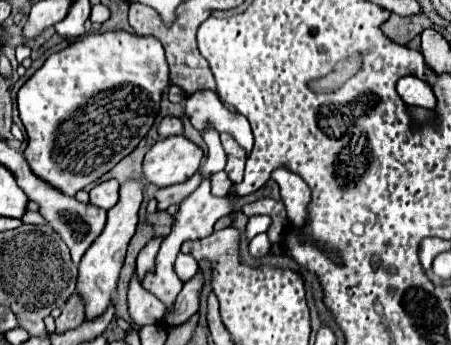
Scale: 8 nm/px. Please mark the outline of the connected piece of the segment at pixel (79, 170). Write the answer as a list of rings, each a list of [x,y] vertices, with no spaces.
[[[122,30],[86,34],[64,50],[54,52],[18,90],[18,110],[28,134],[24,158],[30,164],[30,170],[62,194],[74,196],[78,190],[104,176],[138,146],[154,124],[160,96],[166,86],[168,64],[162,44],[152,36],[140,38]]]

